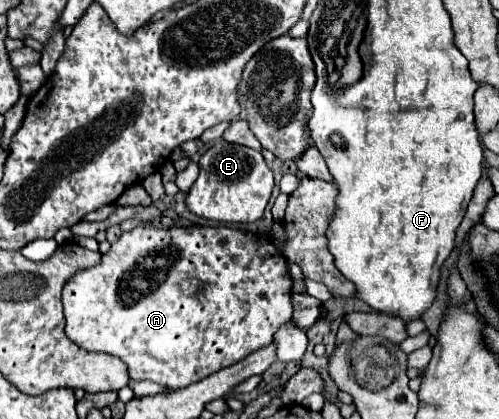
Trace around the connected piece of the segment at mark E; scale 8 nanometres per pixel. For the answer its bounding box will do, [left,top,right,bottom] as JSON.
[186,138,274,222]

